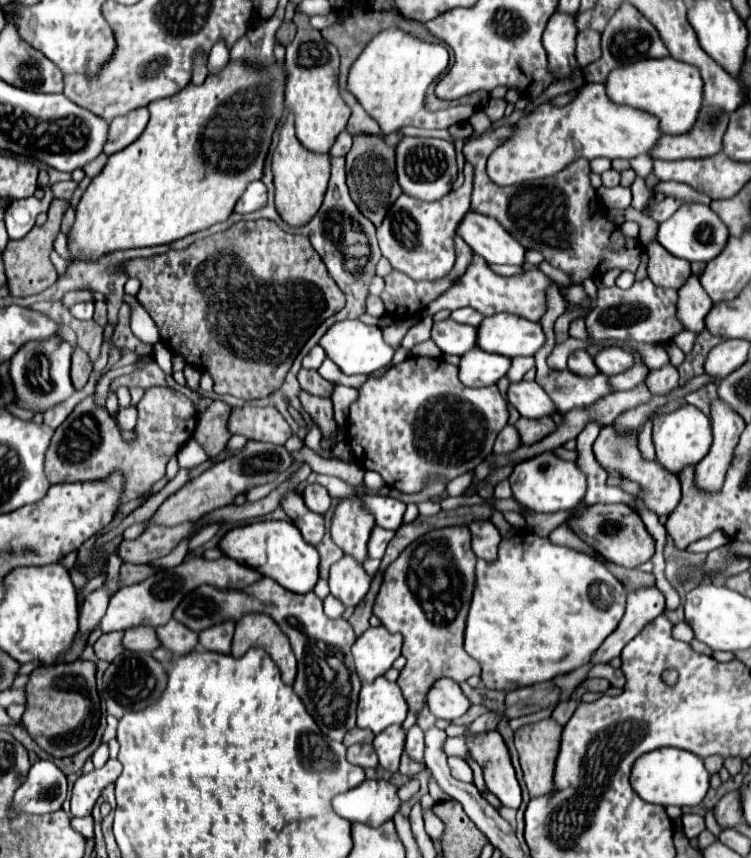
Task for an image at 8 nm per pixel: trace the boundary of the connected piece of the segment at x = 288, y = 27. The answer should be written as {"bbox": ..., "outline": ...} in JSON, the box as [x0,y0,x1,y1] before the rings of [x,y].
{"bbox":[277,21,297,45],"outline":[[[285,21],[285,23],[281,23],[281,27],[279,27],[277,41],[279,41],[281,45],[287,45],[287,43],[291,43],[291,39],[295,37],[295,33],[297,33],[295,23],[293,23],[293,21]]]}

